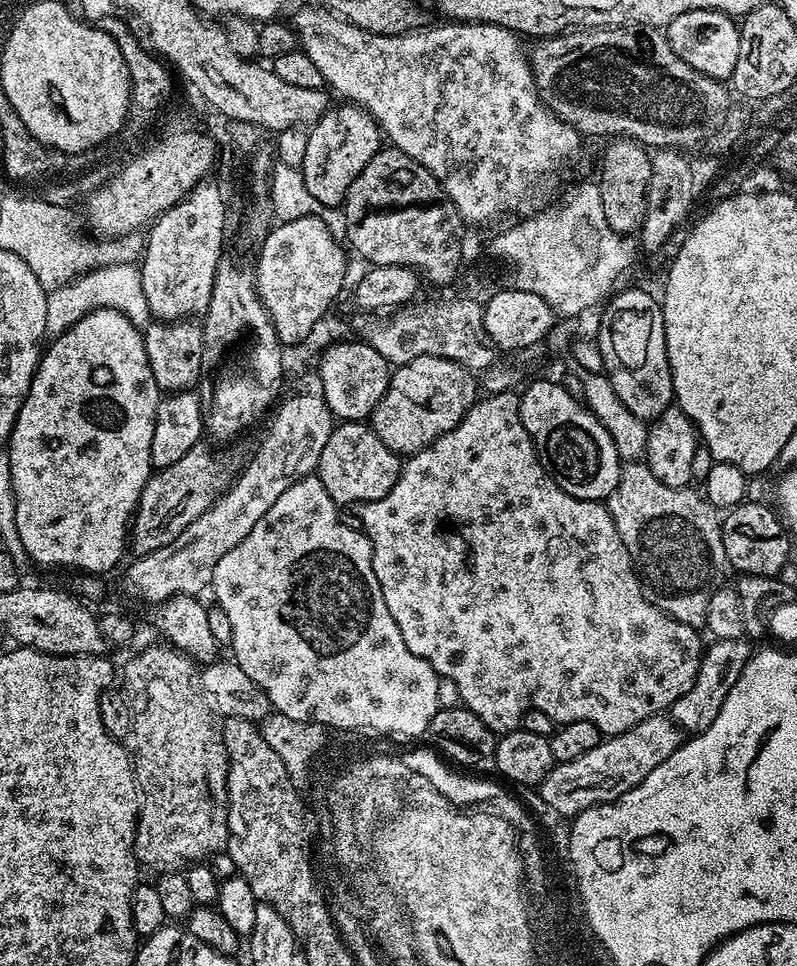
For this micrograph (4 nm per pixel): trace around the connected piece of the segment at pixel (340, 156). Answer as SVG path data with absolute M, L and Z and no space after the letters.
M344 102L341 105L341 108L333 107L311 125L302 165L306 189L318 202L332 208L343 205L354 178L358 178L366 162L382 147L380 126L372 115L359 104Z

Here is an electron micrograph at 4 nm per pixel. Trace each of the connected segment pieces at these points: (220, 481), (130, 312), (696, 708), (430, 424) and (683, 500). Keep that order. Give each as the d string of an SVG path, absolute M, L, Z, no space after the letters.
M204 442L195 444L179 462L174 462L174 466L155 469L146 482L130 525L130 548L131 551L132 548L136 551L137 557L148 556L154 550L162 550L162 546L170 546L170 542L174 542L178 534L182 534L182 530L186 530L186 526L190 526L190 522L198 519L225 491L226 480L224 484L224 472L220 469L220 460L206 444Z
M122 264L92 270L75 279L70 284L48 293L46 306L47 333L52 336L60 335L80 321L86 313L95 309L112 308L126 314L137 326L144 326L151 319L149 303L142 287L141 272L137 265Z
M747 639L718 640L705 647L694 686L690 686L690 690L686 690L686 694L682 694L682 698L678 698L670 709L670 719L685 733L699 734L708 729L714 713L722 706L726 694L730 694L734 682L738 682L746 662L752 656L754 648L748 644L752 645Z
M419 356L408 364L401 364L388 377L388 389L386 394L382 394L376 409L372 411L370 427L374 430L374 434L378 434L378 438L382 438L383 444L391 452L401 458L410 457L433 444L442 434L454 430L458 422L462 422L464 415L478 399L476 380L472 376L475 375L461 364L437 356Z
M628 462L620 469L618 486L609 494L606 507L630 554L644 597L667 616L699 629L706 618L706 606L710 606L710 594L718 587L718 582L723 581L720 579L726 573L728 559L722 546L722 520L717 509L701 493L699 496L692 491L691 487L675 488L658 482L647 463Z

